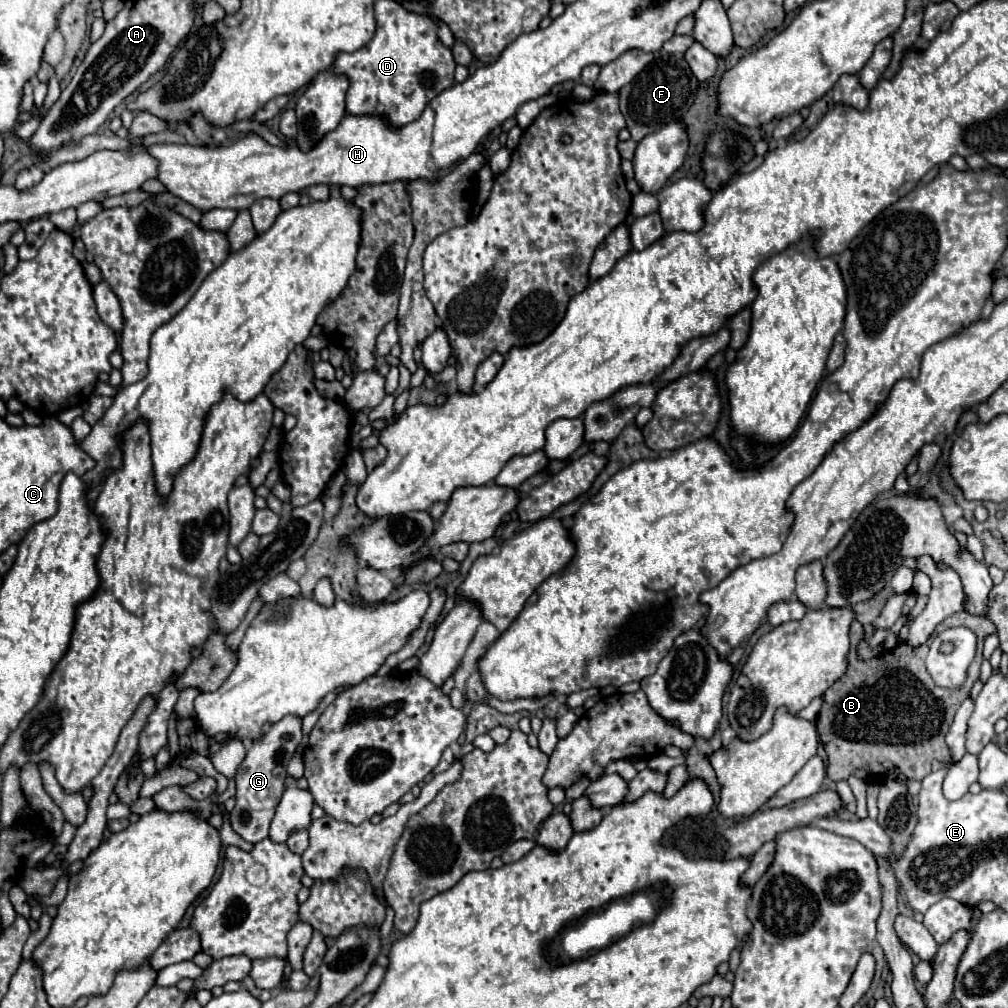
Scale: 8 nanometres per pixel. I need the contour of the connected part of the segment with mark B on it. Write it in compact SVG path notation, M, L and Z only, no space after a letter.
M959 611L959 613L951 615L949 619L945 619L935 629L933 637L941 631L945 631L945 629L959 627L959 625L971 629L977 635L977 655L967 669L967 681L959 689L943 689L943 687L939 687L931 681L931 675L927 673L927 667L925 667L929 643L923 643L919 647L911 647L907 643L897 643L895 649L885 651L885 653L871 657L867 661L861 661L861 659L857 659L857 645L859 645L859 641L863 641L865 629L859 621L851 623L851 651L847 655L849 669L839 681L835 681L825 691L825 707L821 707L817 721L815 721L821 745L827 751L827 775L829 775L829 779L839 781L839 779L847 779L849 775L869 779L869 773L873 777L881 779L889 767L897 767L907 779L919 779L921 781L931 773L931 761L933 759L941 761L941 763L949 763L951 755L949 755L949 749L945 745L945 733L951 727L955 711L959 709L963 699L969 697L969 691L971 691L975 679L979 677L979 667L981 667L981 659L983 659L983 655L981 655L983 639L987 635L995 633L995 625L989 619L971 617L971 613L967 613L967 611Z

